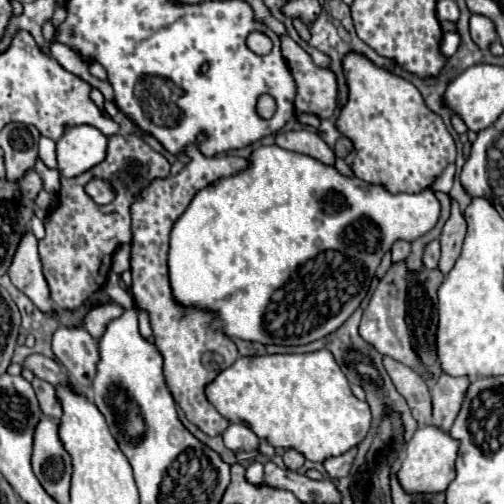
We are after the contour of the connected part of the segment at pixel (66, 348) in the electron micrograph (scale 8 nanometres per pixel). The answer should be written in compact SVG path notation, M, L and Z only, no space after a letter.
M84 325L58 327L52 337L52 351L62 367L68 371L70 379L84 389L90 389L90 379L94 379L94 363L98 361L98 341L84 329Z

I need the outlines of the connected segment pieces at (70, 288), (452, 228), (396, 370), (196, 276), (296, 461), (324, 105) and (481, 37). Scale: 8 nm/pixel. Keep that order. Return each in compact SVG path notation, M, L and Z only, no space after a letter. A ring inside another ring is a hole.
M132 133L132 135L114 135L114 137L110 137L108 139L108 155L98 167L94 167L94 169L90 169L90 171L86 171L86 173L82 173L82 175L78 175L74 179L64 179L64 177L60 179L60 191L58 191L56 209L46 215L46 219L44 219L46 237L42 241L38 241L38 251L40 251L42 267L44 267L44 277L48 281L50 297L52 297L56 307L60 307L60 309L76 309L94 291L98 291L106 283L106 277L108 277L110 267L112 267L114 251L120 245L132 241L132 235L130 235L130 223L132 223L130 207L132 207L132 203L140 197L140 193L154 179L166 179L168 175L170 175L170 163L166 161L166 157L162 157L144 139L140 139L140 137L136 137ZM90 179L104 179L104 181L112 183L112 189L114 189L112 203L98 205L86 193L86 183Z
M452 203L452 213L450 213L448 221L444 223L442 233L440 233L440 249L442 249L442 255L440 255L440 265L438 267L440 267L440 271L444 275L454 267L454 263L456 263L456 259L460 255L466 229L468 227L466 227L464 215L460 213L458 205Z
M390 357L384 359L384 367L386 367L390 379L394 381L398 393L410 405L412 415L418 421L418 425L420 427L428 425L430 417L432 417L432 401L430 401L430 391L428 391L426 381L414 369L410 369Z
M268 145L268 147L258 147L252 153L252 165L250 169L218 179L216 183L208 185L206 189L198 191L188 209L176 219L172 233L170 233L170 253L168 253L168 269L170 269L170 287L174 301L182 307L192 307L192 309L204 309L212 311L220 317L224 335L230 339L244 339L244 341L256 341L262 345L306 345L316 339L326 337L328 333L336 331L360 305L364 295L368 293L370 281L376 273L376 267L386 253L386 249L392 247L396 239L406 237L406 241L414 241L428 233L440 219L440 203L434 197L432 189L426 189L422 193L398 193L392 195L386 189L378 185L370 185L358 177L344 177L336 171L336 167L326 167L318 163L316 159L308 155L298 155L294 151L286 151L278 145Z
M286 449L286 453L284 453L282 459L284 459L284 465L290 471L298 471L304 465L304 457L298 451L294 451L294 449Z
M282 37L282 55L296 81L296 113L312 113L326 119L336 109L338 85L330 69L320 69L312 63L310 55L300 49L290 37Z
M472 15L470 17L470 35L478 47L490 47L496 41L496 27L494 23L484 15Z

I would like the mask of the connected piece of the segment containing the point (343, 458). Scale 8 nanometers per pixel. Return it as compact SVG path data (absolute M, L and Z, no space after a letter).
M356 449L354 451L346 451L346 455L338 455L334 459L326 459L326 471L332 475L332 477L344 477L348 475L350 471L350 465L354 461L354 455L356 455Z

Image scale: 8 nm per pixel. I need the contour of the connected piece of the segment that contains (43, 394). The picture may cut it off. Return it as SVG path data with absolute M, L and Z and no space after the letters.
M38 377L32 381L32 387L36 391L36 397L38 397L42 413L46 417L50 417L50 419L60 419L62 417L62 405L60 405L60 401L56 397L54 387L50 383L38 379Z

